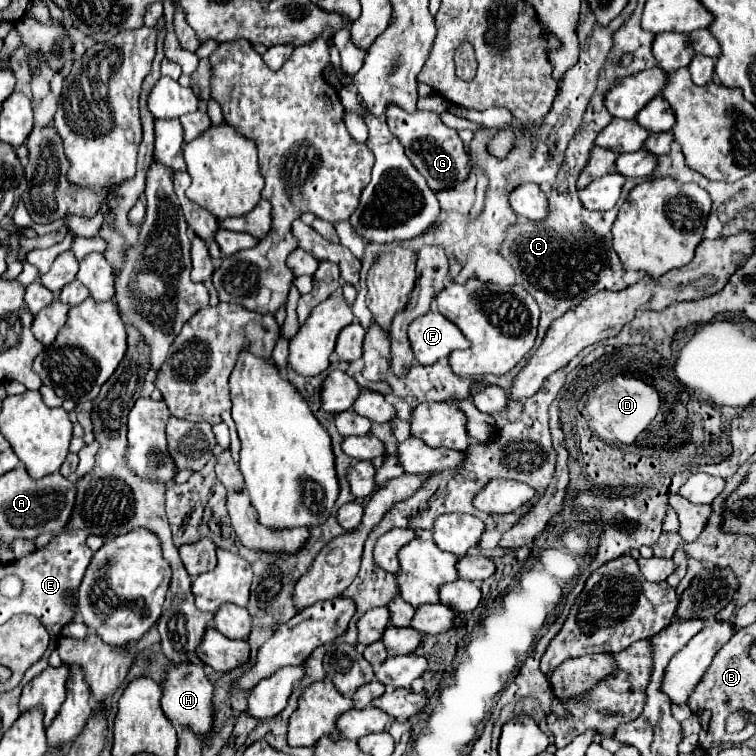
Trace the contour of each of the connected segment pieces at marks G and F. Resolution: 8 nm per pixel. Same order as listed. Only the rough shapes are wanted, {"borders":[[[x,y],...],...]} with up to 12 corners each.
{"borders":[[[388,106],[390,132],[434,192],[468,180],[458,132]],[[440,312],[408,326],[418,364],[434,364],[470,342]]]}

